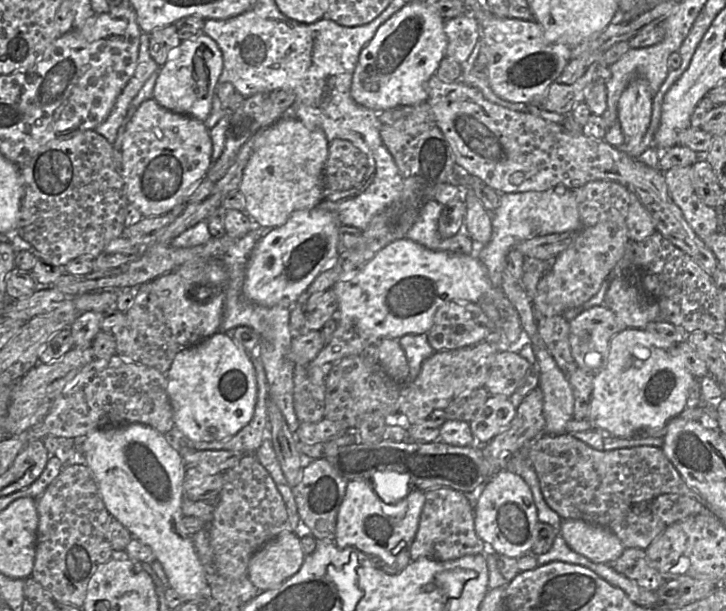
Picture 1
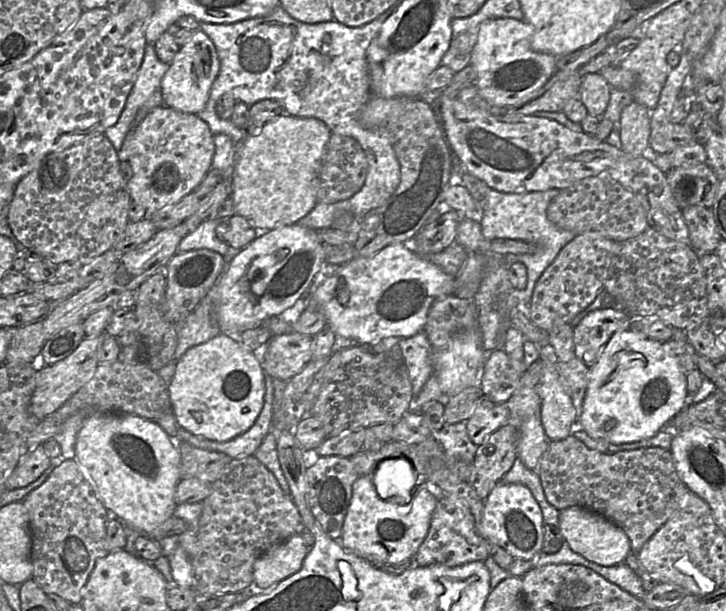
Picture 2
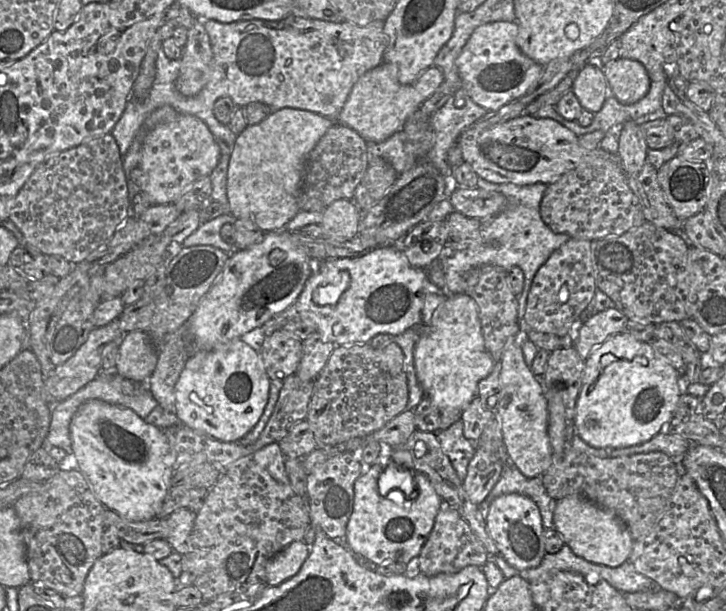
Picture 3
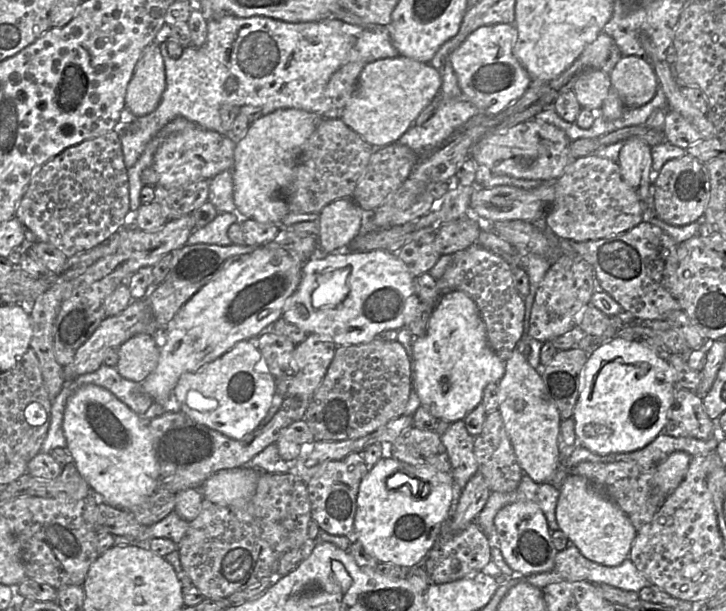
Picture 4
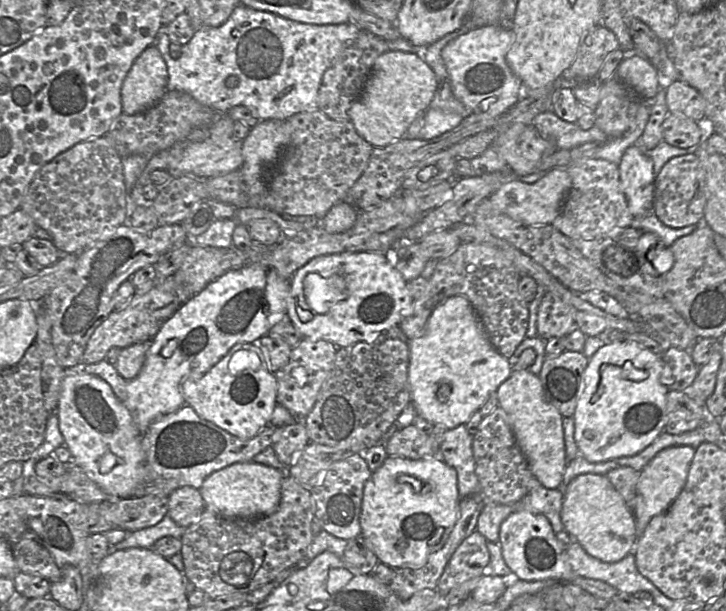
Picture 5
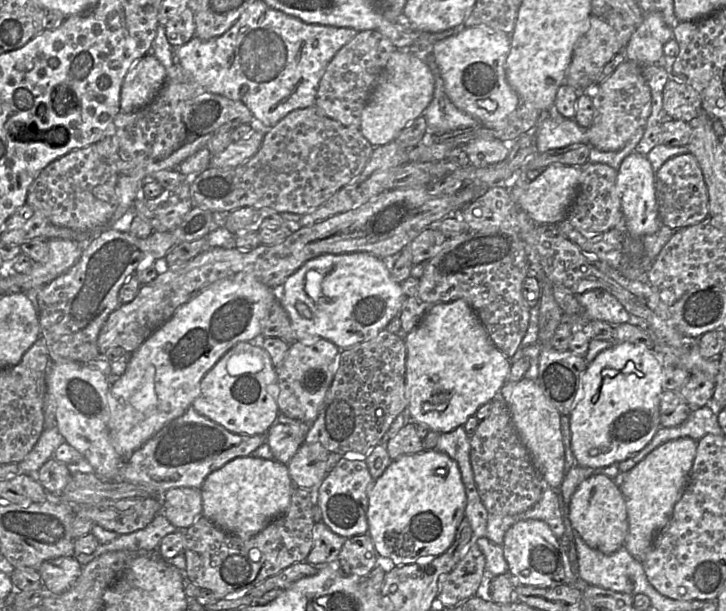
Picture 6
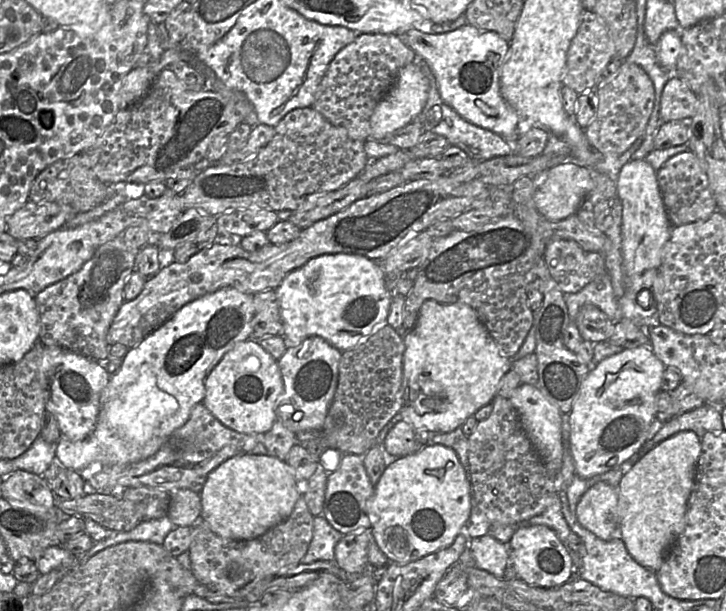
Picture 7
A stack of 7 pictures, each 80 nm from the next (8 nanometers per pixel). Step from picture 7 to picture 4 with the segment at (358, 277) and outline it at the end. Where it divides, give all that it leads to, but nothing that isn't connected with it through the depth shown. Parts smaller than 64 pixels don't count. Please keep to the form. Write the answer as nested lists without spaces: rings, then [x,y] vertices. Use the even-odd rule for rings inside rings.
[[[376,249],[369,252],[340,250],[313,255],[302,266],[302,278],[296,291],[287,299],[281,317],[308,334],[317,334],[337,346],[371,342],[385,330],[406,327],[416,316],[420,300],[415,292],[414,277],[395,253]]]

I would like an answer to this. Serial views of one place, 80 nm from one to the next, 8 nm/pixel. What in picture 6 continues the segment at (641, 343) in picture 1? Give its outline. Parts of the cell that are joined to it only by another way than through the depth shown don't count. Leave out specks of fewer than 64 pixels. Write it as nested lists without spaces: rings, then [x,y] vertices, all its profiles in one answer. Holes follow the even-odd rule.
[[[629,342],[601,351],[582,375],[582,387],[571,411],[571,448],[576,463],[601,468],[618,464],[641,451],[660,428],[662,366],[654,350]]]

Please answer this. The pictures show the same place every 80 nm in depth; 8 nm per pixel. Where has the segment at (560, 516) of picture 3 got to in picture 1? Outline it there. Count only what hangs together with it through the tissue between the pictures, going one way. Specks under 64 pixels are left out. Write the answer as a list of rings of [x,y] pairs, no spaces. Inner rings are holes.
[[[563,519],[560,533],[572,550],[596,563],[611,564],[625,549],[611,530],[581,519]]]

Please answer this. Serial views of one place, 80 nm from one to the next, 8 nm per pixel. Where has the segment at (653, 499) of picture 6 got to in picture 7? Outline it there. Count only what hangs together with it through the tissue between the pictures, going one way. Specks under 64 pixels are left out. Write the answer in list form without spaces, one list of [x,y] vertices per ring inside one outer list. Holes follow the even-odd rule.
[[[681,431],[661,441],[623,474],[618,485],[619,537],[630,556],[641,566],[656,572],[677,536],[685,527],[688,500],[693,489],[701,438],[692,431]]]

